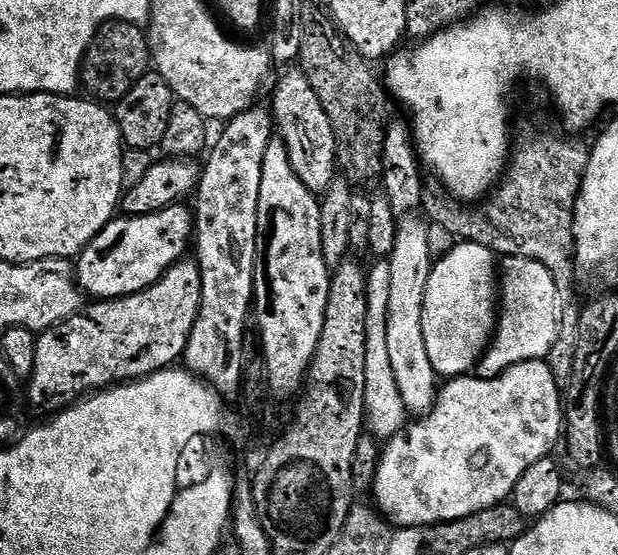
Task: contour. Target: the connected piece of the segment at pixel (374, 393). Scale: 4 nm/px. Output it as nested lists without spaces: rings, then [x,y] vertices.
[[[378,260],[369,267],[366,275],[368,284],[368,320],[364,324],[367,344],[364,348],[364,400],[366,401],[366,422],[368,430],[378,440],[389,440],[398,434],[408,422],[406,405],[400,400],[396,378],[392,376],[392,363],[388,357],[388,280],[390,263]]]

